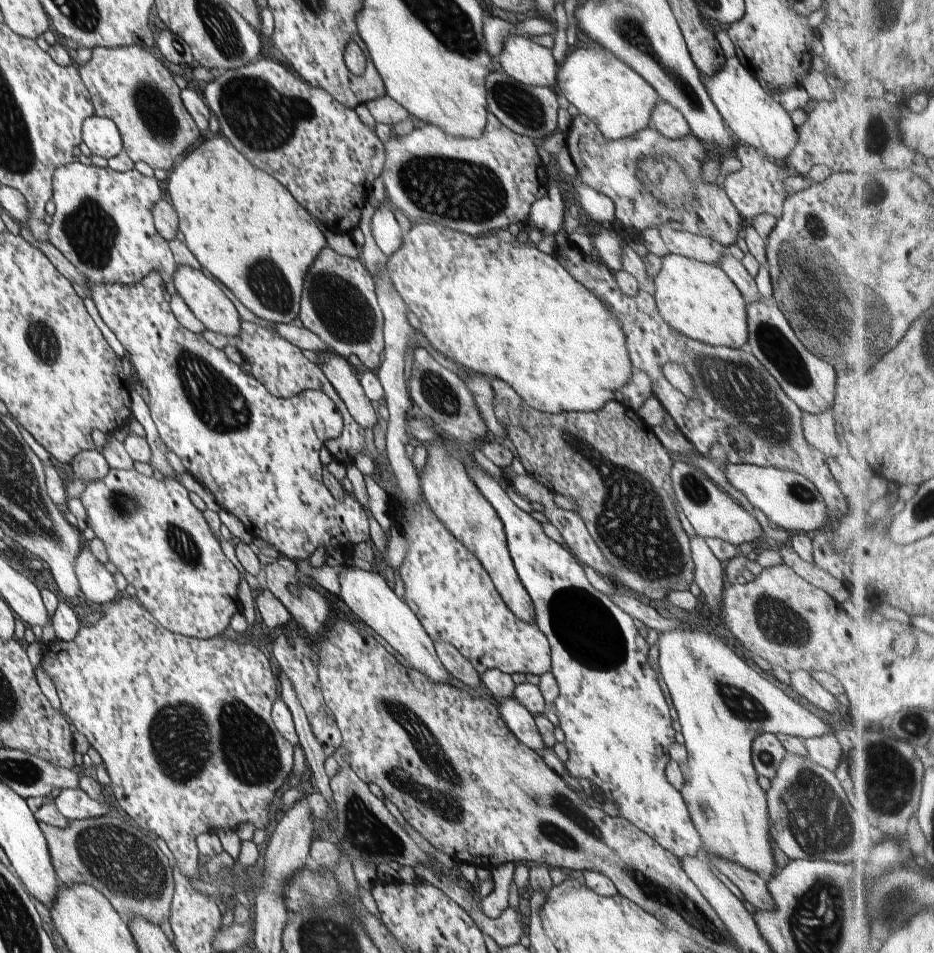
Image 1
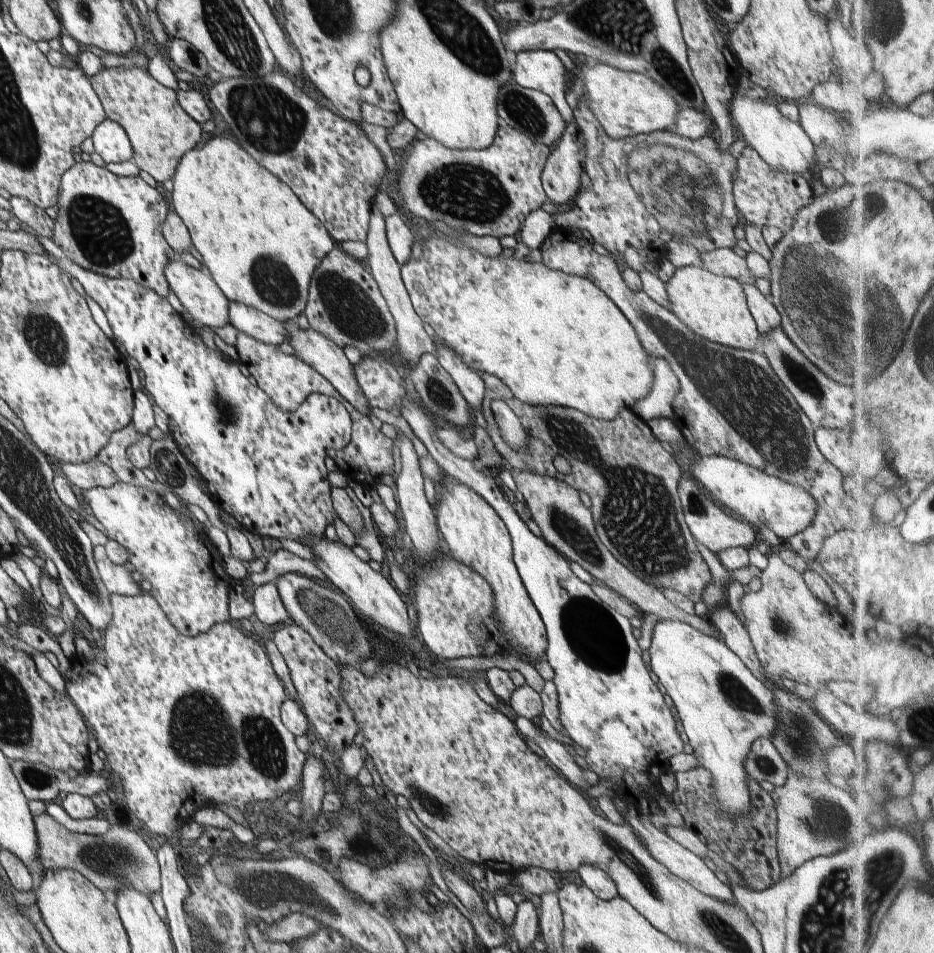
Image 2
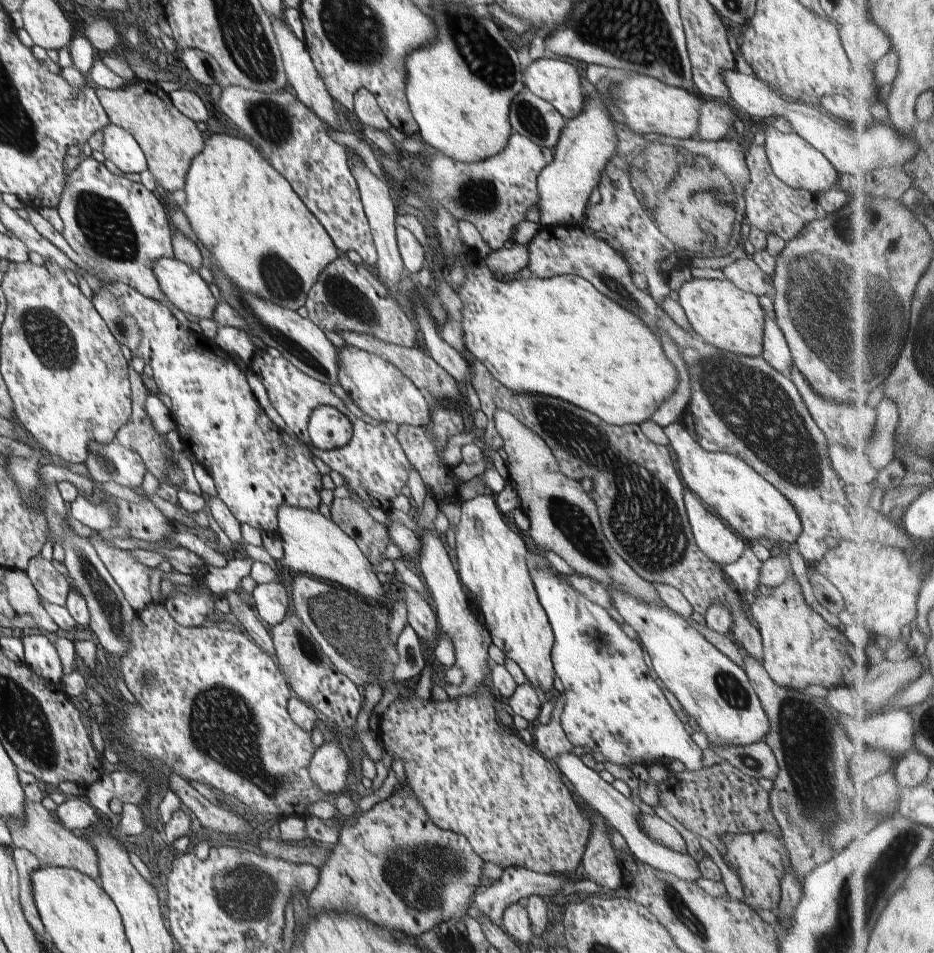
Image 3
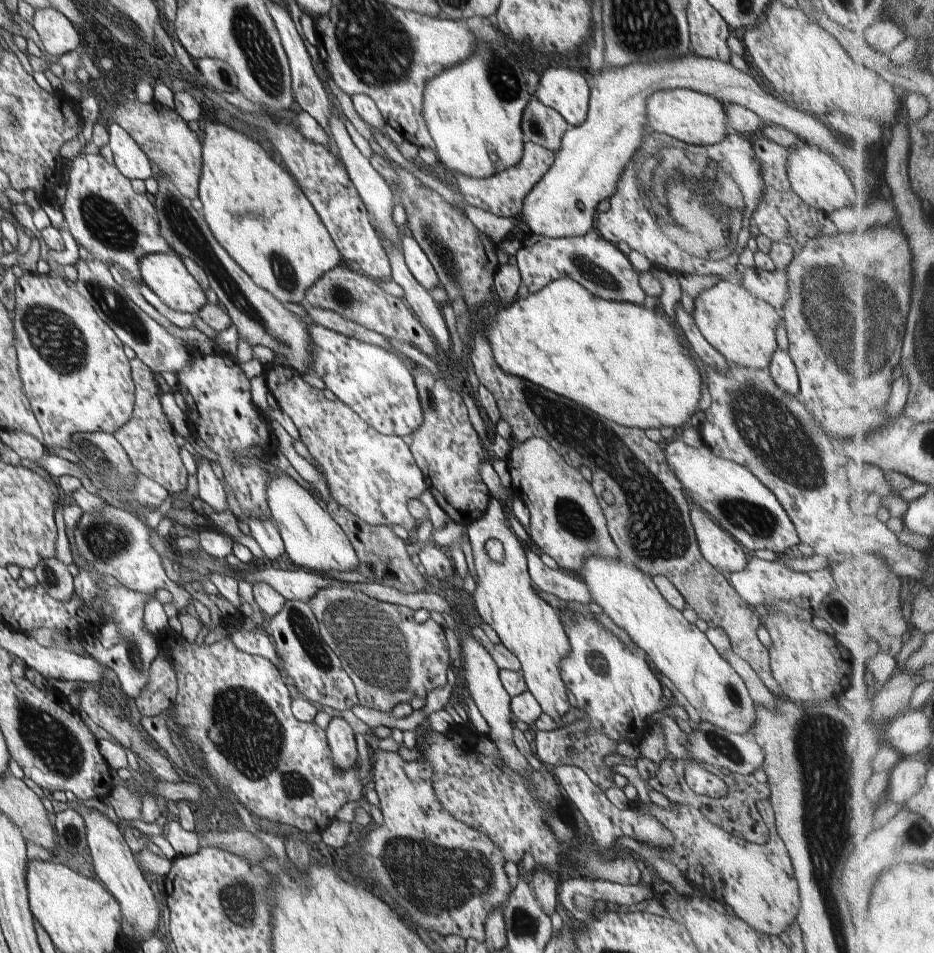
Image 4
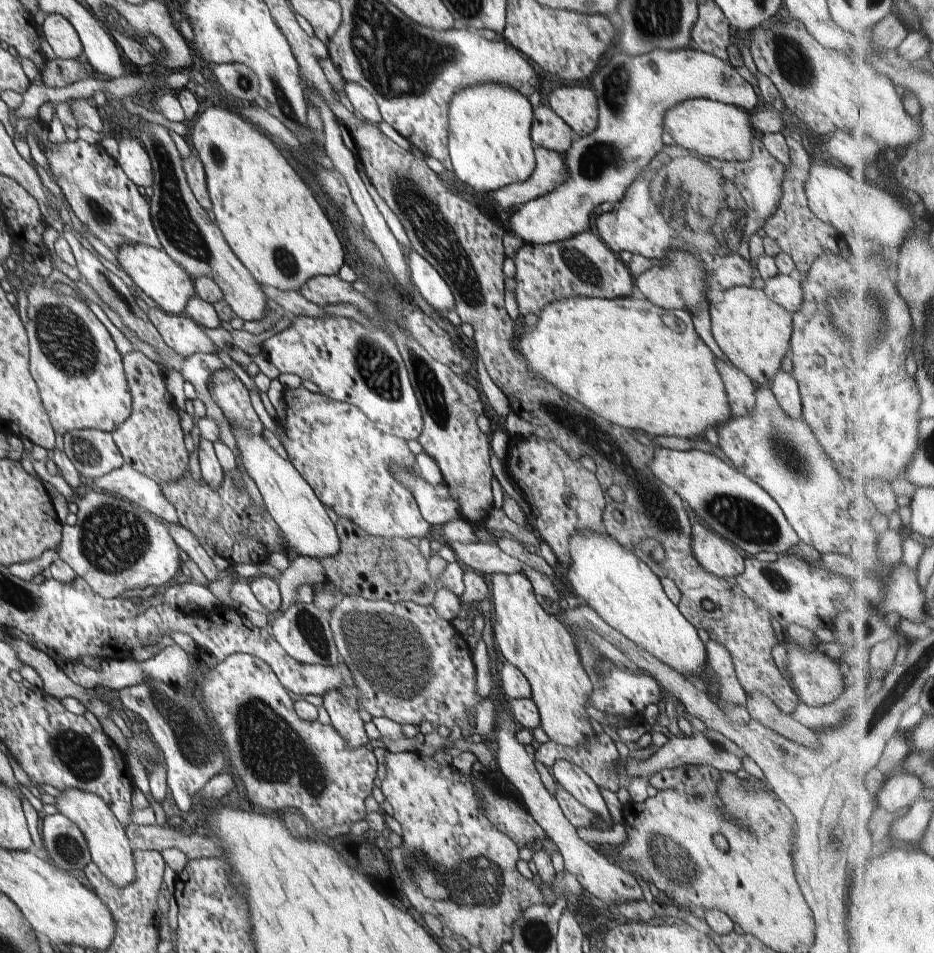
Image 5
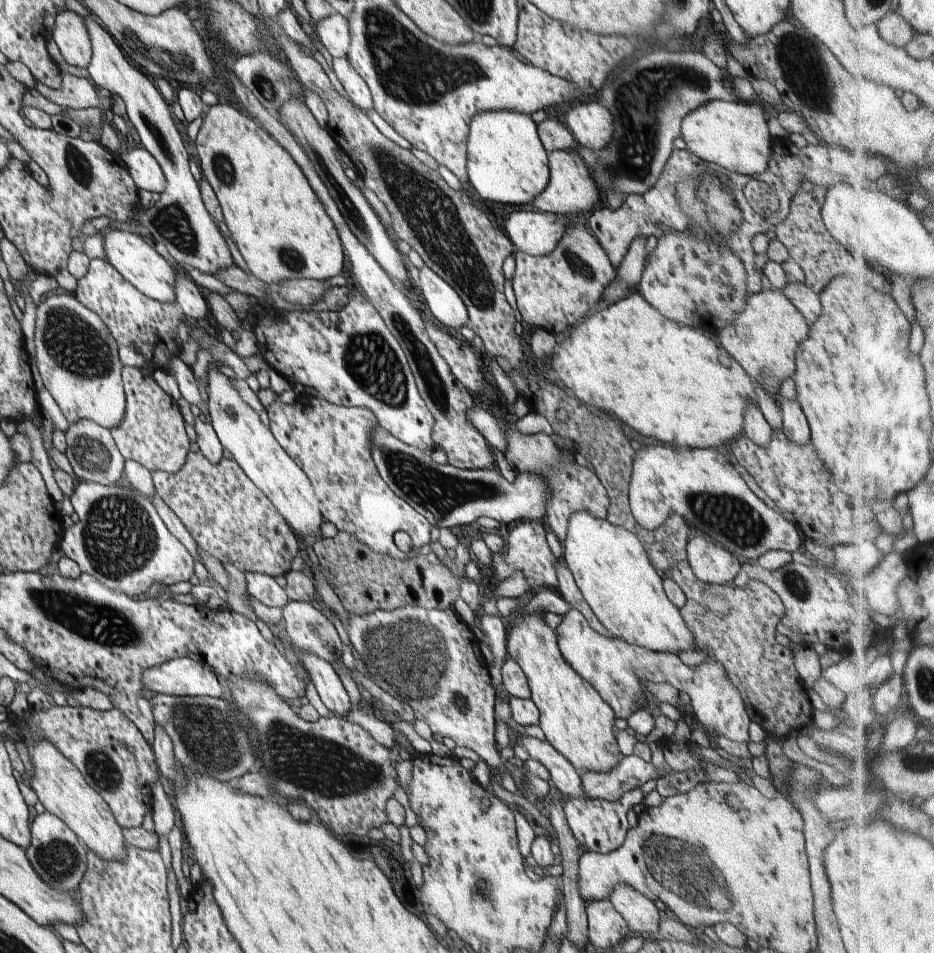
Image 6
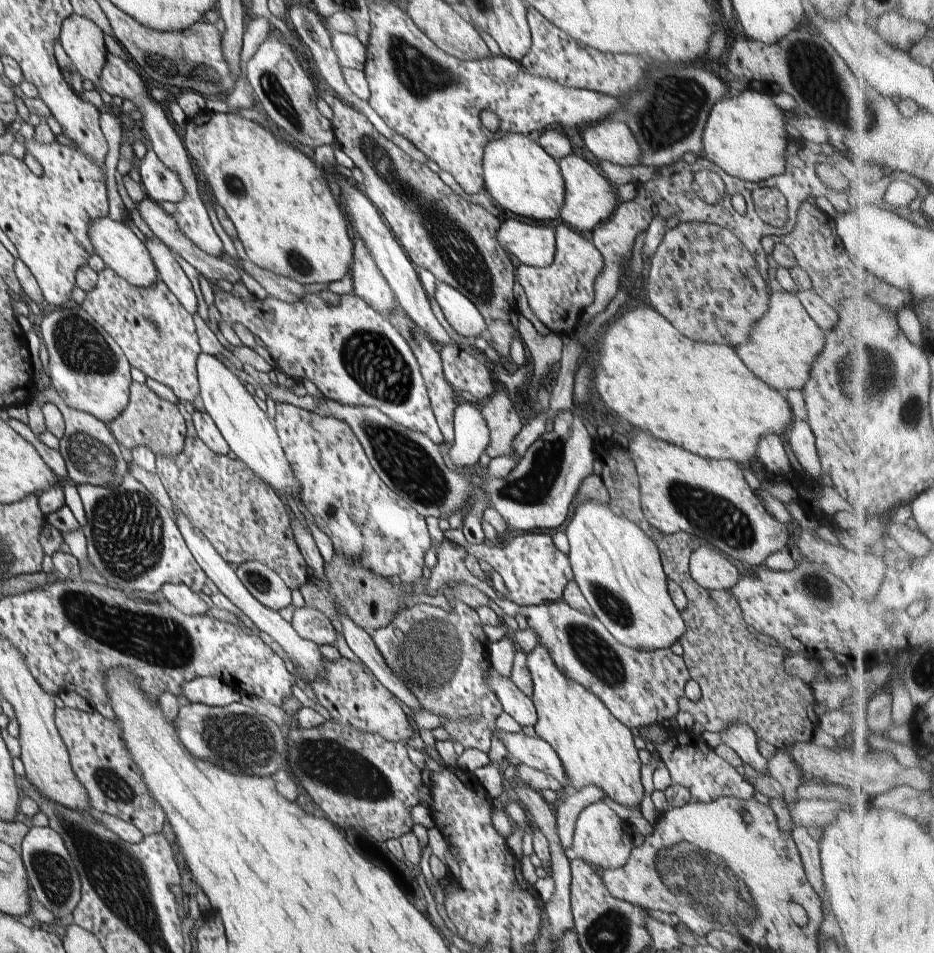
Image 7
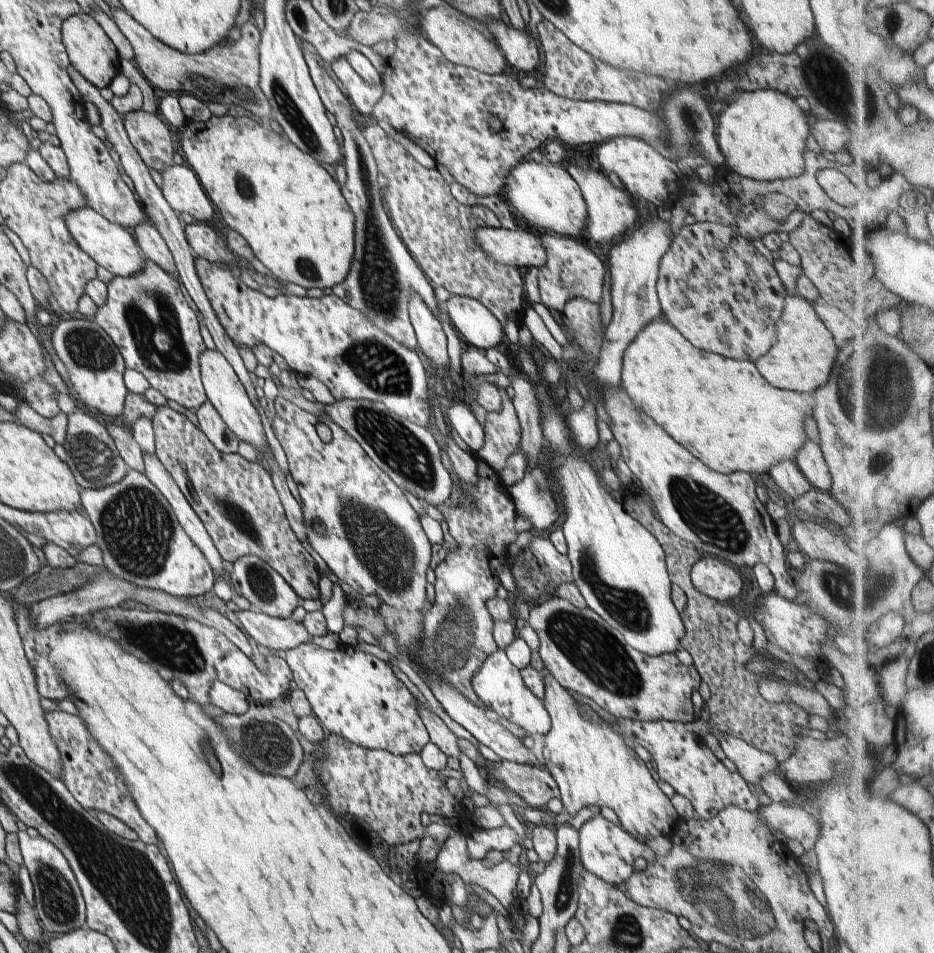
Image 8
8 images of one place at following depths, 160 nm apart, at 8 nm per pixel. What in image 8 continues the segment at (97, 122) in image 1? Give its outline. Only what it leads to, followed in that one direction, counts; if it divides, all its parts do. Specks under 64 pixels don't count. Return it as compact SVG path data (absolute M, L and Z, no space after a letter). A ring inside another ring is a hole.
M186 165L170 166L162 176L162 196L176 213L186 212L198 222L209 223L214 216L213 204L200 186L196 174Z

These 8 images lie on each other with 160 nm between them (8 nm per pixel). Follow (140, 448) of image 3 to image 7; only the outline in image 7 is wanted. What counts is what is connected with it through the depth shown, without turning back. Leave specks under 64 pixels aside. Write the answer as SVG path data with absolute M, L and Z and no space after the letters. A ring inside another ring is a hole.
M131 381L129 386L128 406L108 423L114 438L131 450L137 446L145 446L156 456L177 455L184 446L186 436L186 421L175 404L154 394L146 383Z

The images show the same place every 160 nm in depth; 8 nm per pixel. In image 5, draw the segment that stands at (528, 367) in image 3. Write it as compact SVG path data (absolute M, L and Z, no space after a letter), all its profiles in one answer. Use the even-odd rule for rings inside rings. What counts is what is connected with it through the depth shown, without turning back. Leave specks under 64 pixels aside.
M637 292L622 298L615 299L599 299L570 297L569 299L561 299L554 301L551 305L544 307L539 316L539 322L534 330L524 327L525 332L522 338L516 339L515 348L520 351L528 363L528 366L544 380L553 384L560 392L570 397L570 400L577 400L583 404L592 413L605 418L608 422L617 424L625 429L634 428L634 430L642 430L650 438L655 436L677 436L678 438L692 438L692 436L700 436L704 434L707 428L718 428L723 423L727 423L731 414L731 406L728 395L717 367L717 358L710 348L706 346L704 341L694 330L692 317L688 311L667 311L666 309L653 305L646 297L641 296Z

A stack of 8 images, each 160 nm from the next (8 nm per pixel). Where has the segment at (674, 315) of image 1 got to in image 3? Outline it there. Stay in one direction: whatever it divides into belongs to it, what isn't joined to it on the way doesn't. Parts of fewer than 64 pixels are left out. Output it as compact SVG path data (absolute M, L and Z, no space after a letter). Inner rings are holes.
M694 277L682 284L674 296L682 305L689 324L707 343L721 351L745 357L759 357L763 354L765 310L755 294L743 291L728 279Z

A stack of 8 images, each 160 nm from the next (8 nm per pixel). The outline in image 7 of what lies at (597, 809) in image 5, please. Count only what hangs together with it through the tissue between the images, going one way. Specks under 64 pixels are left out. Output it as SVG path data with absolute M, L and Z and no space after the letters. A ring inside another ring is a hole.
M500 731L497 738L506 747L510 757L514 756L522 765L553 776L564 788L568 786L560 757L548 742L540 737L528 737L522 731L519 733Z

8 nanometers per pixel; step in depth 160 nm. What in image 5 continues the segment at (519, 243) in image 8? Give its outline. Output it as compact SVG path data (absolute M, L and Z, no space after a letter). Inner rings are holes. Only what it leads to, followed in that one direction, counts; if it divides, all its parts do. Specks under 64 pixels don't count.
M684 47L676 50L668 49L654 49L649 53L644 53L636 56L626 56L626 54L612 54L610 62L602 68L598 68L598 72L592 77L592 90L597 96L598 103L598 112L599 119L597 122L596 130L593 130L592 134L589 134L585 137L575 136L570 150L564 154L564 160L569 172L569 179L557 187L556 190L553 190L551 193L546 193L540 198L531 200L522 206L517 207L510 213L510 228L513 230L513 235L520 236L524 243L533 244L533 245L547 245L552 244L558 241L563 241L564 239L570 238L575 234L580 234L590 228L592 224L592 212L602 202L609 202L614 204L619 200L623 199L623 196L626 194L628 187L637 179L637 177L642 174L643 170L653 161L653 158L662 150L662 147L665 145L662 143L662 133L663 120L668 109L684 102L688 99L704 99L711 98L713 101L720 101L729 105L734 105L740 107L741 109L752 110L756 104L758 104L758 89L750 85L738 72L736 67L733 67L730 63L722 62L717 56L702 52L694 47Z

